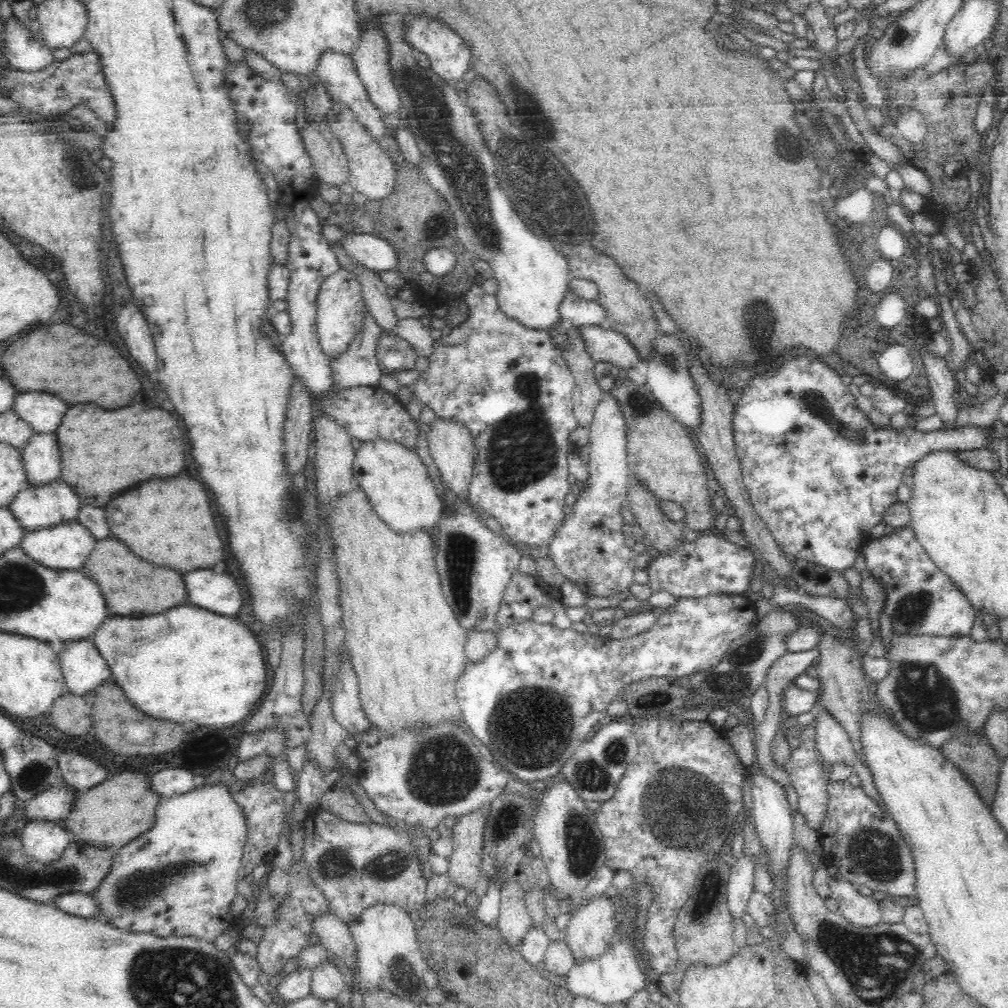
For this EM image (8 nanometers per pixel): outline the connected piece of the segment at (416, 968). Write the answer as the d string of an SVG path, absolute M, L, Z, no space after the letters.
M378 903L366 908L348 925L358 953L358 972L353 973L354 984L363 996L368 990L380 987L415 1004L424 1003L428 988L422 976L428 966L419 950L415 916L398 905Z

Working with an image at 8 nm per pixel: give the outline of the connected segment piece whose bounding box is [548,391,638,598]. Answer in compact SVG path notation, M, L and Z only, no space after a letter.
M604 391L594 409L594 416L589 426L589 444L591 451L587 462L590 476L586 483L575 490L578 496L574 506L567 510L562 527L554 534L548 544L550 557L564 577L572 581L584 595L596 597L612 597L615 594L629 590L634 583L634 571L637 554L626 547L623 534L624 519L621 516L621 507L627 500L627 484L629 478L629 465L626 452L626 421L618 401L610 391Z

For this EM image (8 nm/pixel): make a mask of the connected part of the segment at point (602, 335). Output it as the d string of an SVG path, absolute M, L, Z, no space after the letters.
M588 324L587 326L580 326L580 335L586 351L595 362L609 362L618 368L634 368L640 357L630 344L630 341L618 331L610 329L607 326L596 326L595 324Z

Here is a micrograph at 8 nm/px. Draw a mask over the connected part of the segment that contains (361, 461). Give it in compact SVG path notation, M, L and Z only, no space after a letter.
M375 438L371 441L363 441L360 448L355 451L353 462L353 480L360 489L364 489L373 512L396 534L408 534L414 530L424 530L428 532L438 524L446 510L446 504L438 492L426 465L418 456L414 449L398 444L394 441L386 441L382 438Z

